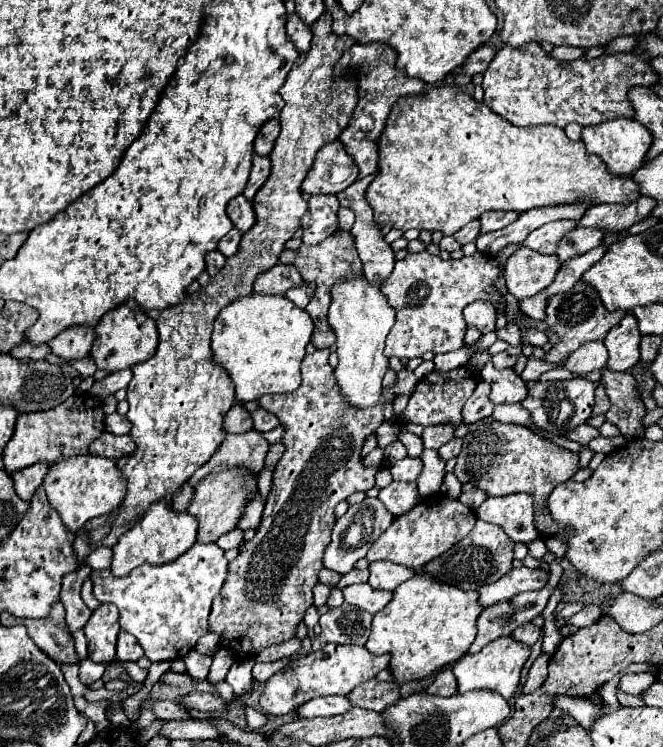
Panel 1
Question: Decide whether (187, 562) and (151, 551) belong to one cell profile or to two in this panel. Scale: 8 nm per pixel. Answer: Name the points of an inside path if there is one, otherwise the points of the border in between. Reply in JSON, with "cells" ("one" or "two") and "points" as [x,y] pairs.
{"cells":"two","points":[[132,571],[136,567],[141,567],[145,564],[161,565],[162,563],[174,561],[174,559],[180,557],[182,553],[188,551],[197,542]]}

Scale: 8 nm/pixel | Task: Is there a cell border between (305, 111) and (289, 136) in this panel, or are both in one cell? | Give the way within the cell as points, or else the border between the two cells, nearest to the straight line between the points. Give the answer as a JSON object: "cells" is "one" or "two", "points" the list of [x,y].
{"cells":"one","points":[[295,122]]}

